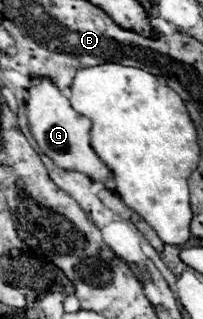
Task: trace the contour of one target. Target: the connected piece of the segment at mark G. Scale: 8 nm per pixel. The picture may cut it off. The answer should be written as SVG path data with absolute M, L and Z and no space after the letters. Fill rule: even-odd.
M48 77L34 79L34 85L28 89L28 101L26 101L26 117L32 137L36 139L38 147L62 169L80 171L96 181L106 183L112 173L110 169L100 161L100 157L90 147L90 119L76 113L70 107L70 101L62 95L62 91L52 83Z

